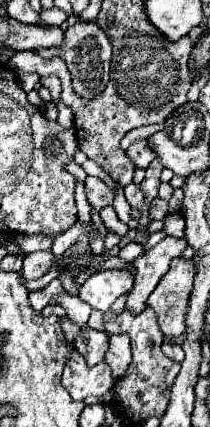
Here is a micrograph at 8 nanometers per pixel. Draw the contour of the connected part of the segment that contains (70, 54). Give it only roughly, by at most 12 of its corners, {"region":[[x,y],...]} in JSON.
{"region":[[98,23],[68,27],[64,43],[36,51],[62,57],[74,91],[104,91],[112,45]]}

